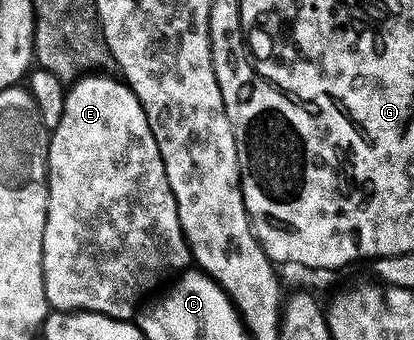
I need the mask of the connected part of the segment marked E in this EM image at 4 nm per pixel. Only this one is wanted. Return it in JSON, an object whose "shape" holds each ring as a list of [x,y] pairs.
{"shape":[[[92,72],[76,78],[66,87],[65,112],[61,112],[61,124],[57,124],[57,128],[50,131],[47,143],[47,219],[43,237],[43,283],[47,305],[52,311],[88,310],[90,314],[131,320],[140,309],[139,301],[150,290],[157,289],[170,274],[175,276],[187,270],[193,259],[181,228],[181,216],[177,216],[177,200],[173,196],[173,188],[169,188],[169,176],[165,176],[165,164],[161,160],[157,140],[153,140],[149,120],[145,120],[145,112],[131,87],[118,77],[115,78],[110,78],[107,72]]]}

